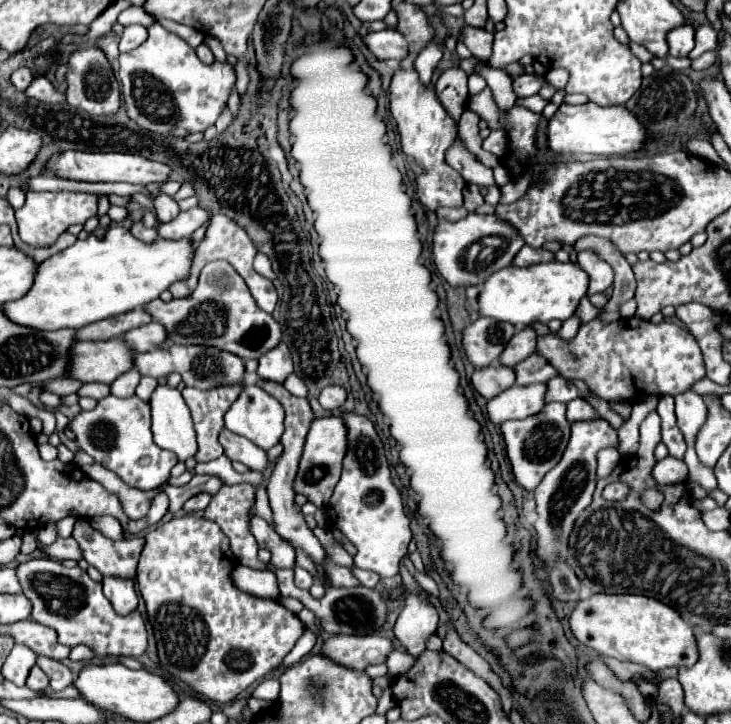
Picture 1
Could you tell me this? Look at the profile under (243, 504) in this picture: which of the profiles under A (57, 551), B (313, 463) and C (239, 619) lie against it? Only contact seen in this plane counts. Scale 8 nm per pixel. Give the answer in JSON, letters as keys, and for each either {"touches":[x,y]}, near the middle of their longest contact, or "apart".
{"A":"apart","B":"apart","C":{"touches":[225,535]}}

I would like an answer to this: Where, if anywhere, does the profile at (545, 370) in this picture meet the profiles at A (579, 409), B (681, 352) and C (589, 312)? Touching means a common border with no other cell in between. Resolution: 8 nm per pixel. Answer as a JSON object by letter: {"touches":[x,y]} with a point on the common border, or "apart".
{"A":"apart","B":{"touches":[547,361]},"C":"apart"}

